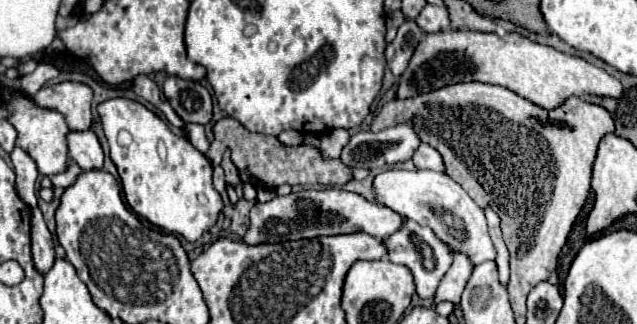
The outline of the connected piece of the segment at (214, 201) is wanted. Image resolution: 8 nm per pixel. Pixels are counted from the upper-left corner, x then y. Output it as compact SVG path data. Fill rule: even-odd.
M108 99L98 105L98 115L118 167L122 189L134 213L168 233L196 241L216 221L224 207L212 185L212 165L184 135L174 135L166 121L132 99Z

